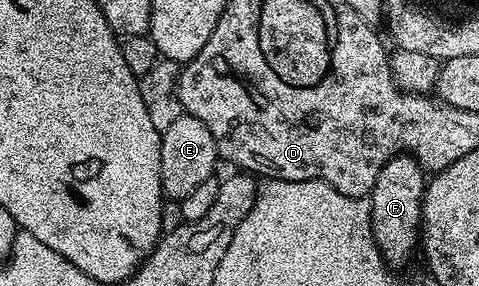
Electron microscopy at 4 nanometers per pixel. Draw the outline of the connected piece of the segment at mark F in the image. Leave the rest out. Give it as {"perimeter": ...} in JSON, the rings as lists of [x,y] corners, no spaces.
{"perimeter":[[[403,154],[393,156],[384,166],[384,170],[380,170],[380,178],[376,178],[374,189],[369,194],[370,221],[374,237],[378,243],[378,249],[382,251],[383,258],[391,266],[397,266],[405,256],[412,255],[419,247],[422,226],[422,193],[425,192],[427,183],[427,173],[422,171],[422,167],[415,162],[413,156]]]}

